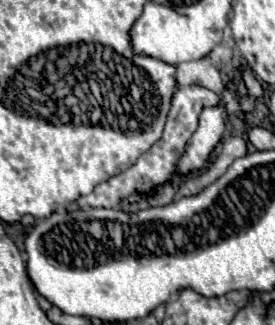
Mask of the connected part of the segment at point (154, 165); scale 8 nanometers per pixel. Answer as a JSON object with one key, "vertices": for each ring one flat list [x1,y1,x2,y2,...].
{"vertices":[[176,84,176,90,172,94,172,106,170,106,170,112,168,112,168,118,166,118,166,126,164,126,164,134,162,138,152,144,150,150,146,150,138,160,136,164,132,164,128,170,112,176,110,180,98,184,88,196,82,196,78,202,82,206,92,206,92,208,118,208,120,202,124,198,128,198,130,194,150,194,154,192,158,186,166,184,174,172,176,172,176,162,178,158,184,154,184,146,186,142,190,140,190,136,194,134,194,130,198,128,198,116,204,108,208,106,218,106,220,104,220,96,204,86,196,86,196,84,190,84,190,86,180,86]]}

